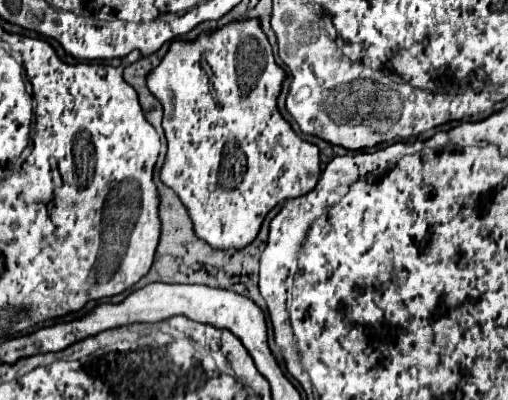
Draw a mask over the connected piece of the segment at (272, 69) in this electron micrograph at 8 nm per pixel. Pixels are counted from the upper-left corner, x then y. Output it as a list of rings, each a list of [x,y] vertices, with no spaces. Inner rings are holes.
[[[244,18],[244,20],[234,20],[230,24],[226,24],[224,28],[220,30],[212,30],[210,34],[202,32],[196,40],[176,40],[170,44],[168,48],[168,54],[162,58],[162,62],[148,72],[148,78],[146,78],[146,84],[150,88],[150,92],[160,100],[162,108],[164,108],[164,120],[162,120],[162,128],[164,128],[164,134],[166,134],[166,142],[168,142],[168,152],[166,152],[166,160],[164,160],[164,166],[160,170],[160,178],[162,182],[172,188],[182,204],[188,208],[188,214],[192,218],[192,224],[194,224],[194,232],[200,240],[204,240],[206,244],[210,244],[212,248],[218,248],[218,250],[242,250],[246,248],[248,244],[254,242],[254,238],[258,236],[260,232],[260,226],[266,218],[266,214],[282,200],[286,198],[294,198],[294,196],[302,196],[306,192],[310,192],[316,182],[318,182],[318,176],[320,176],[320,156],[318,156],[318,146],[316,144],[310,144],[306,140],[302,140],[298,134],[294,134],[292,126],[288,120],[282,118],[280,110],[278,110],[278,96],[280,96],[280,90],[282,90],[282,84],[286,80],[286,72],[274,62],[274,56],[272,56],[272,46],[266,38],[266,34],[262,32],[260,28],[260,20],[258,18]],[[222,48],[226,48],[224,56],[220,56]],[[202,60],[208,62],[208,66],[214,70],[214,84],[212,84],[212,92],[210,92],[210,78],[206,74],[206,70],[202,68]]]

